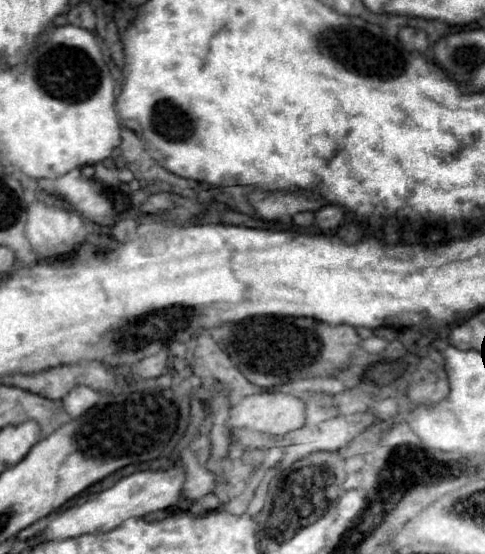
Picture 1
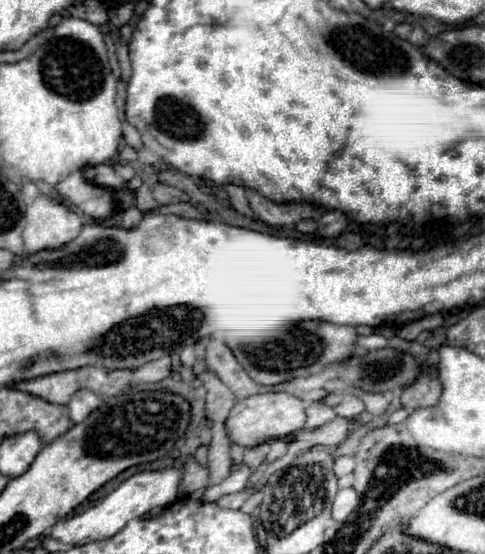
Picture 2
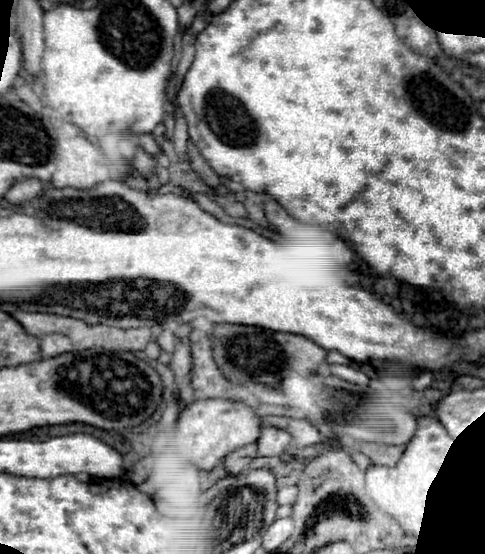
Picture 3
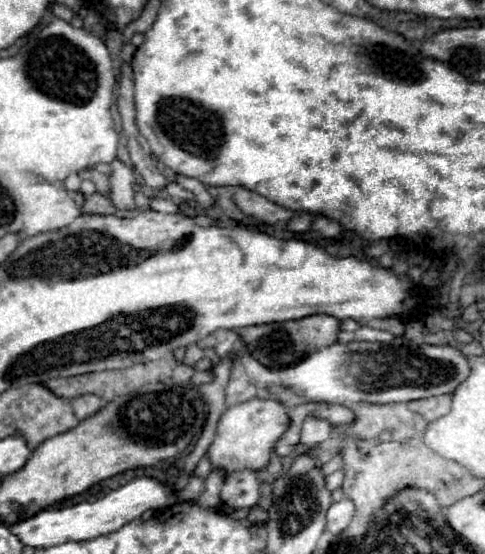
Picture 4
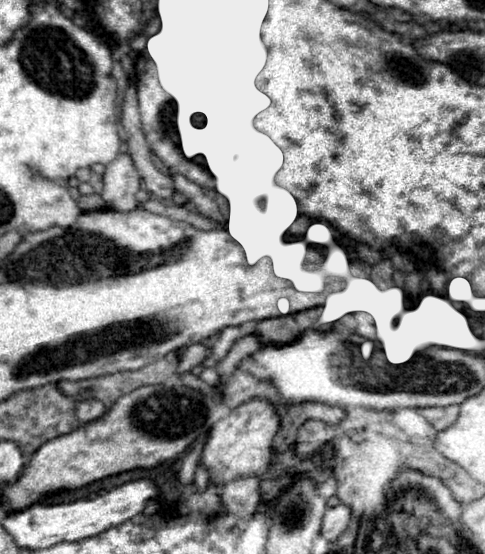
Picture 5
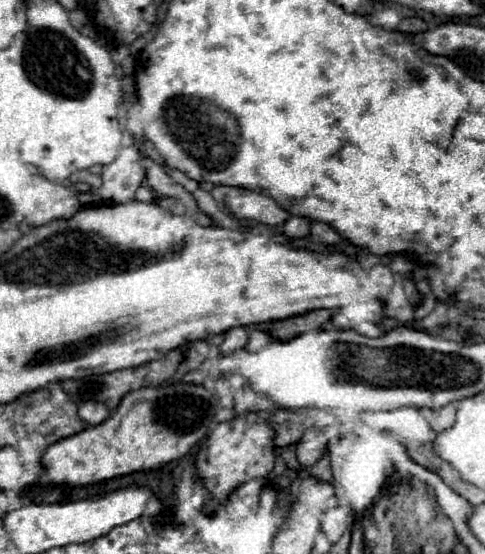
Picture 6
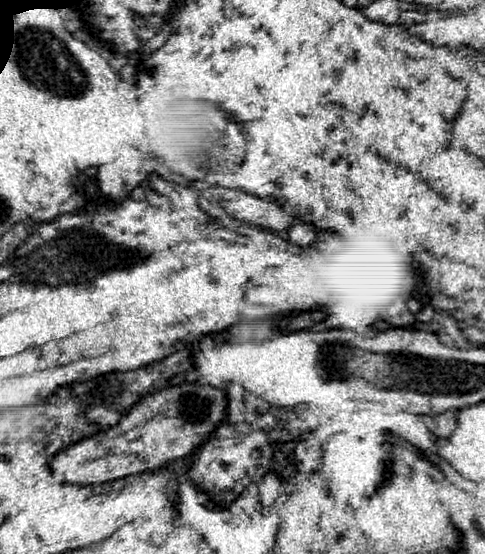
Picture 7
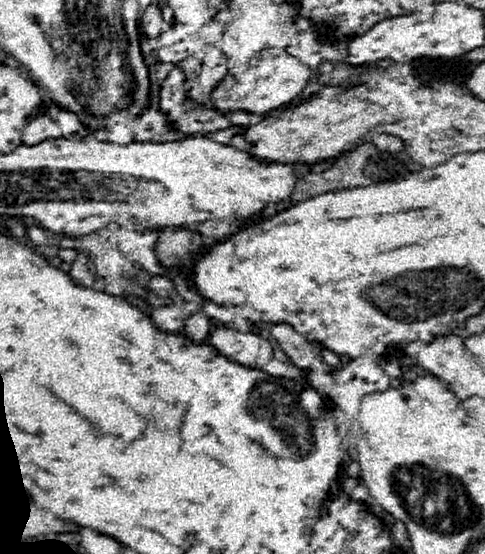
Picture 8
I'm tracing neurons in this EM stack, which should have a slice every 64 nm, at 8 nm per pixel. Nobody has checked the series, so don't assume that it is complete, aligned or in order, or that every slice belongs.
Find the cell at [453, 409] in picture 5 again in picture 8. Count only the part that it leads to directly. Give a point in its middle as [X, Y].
[37, 126]

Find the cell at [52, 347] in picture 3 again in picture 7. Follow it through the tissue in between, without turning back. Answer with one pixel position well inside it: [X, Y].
[102, 415]

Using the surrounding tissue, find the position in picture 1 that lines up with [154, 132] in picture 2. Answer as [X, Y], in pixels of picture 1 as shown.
[152, 136]

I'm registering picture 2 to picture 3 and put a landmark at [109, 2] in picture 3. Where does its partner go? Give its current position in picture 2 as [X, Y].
[41, 42]

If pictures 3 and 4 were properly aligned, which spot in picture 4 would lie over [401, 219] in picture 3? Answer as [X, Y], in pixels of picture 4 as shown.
[379, 176]

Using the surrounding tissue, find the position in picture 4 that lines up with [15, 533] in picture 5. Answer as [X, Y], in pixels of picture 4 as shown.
[19, 535]

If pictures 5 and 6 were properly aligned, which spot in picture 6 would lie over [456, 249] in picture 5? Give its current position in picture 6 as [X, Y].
[458, 248]

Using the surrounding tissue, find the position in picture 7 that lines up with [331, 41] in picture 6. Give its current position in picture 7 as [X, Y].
[330, 37]

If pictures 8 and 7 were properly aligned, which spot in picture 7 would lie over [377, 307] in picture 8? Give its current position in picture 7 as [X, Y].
[112, 245]

